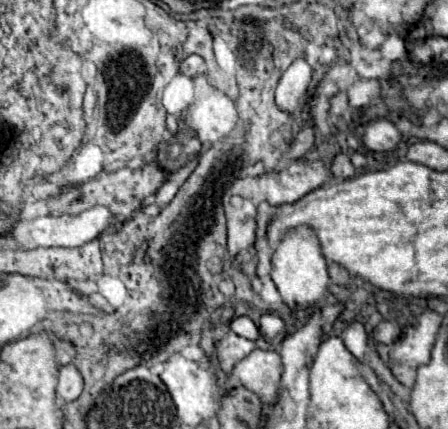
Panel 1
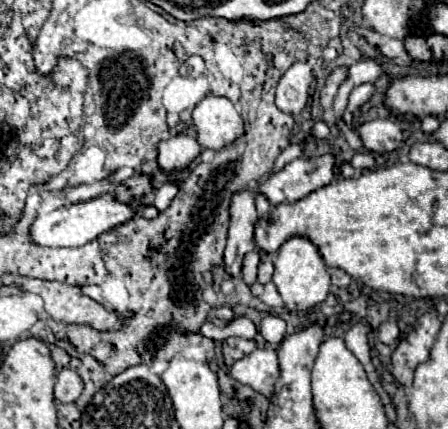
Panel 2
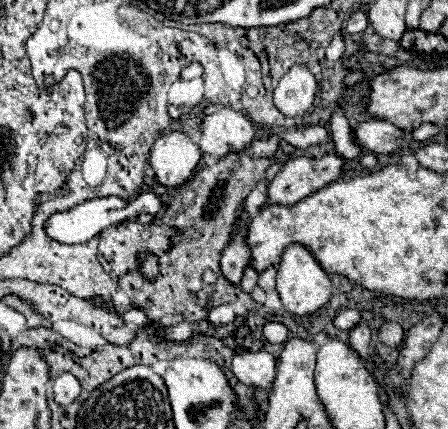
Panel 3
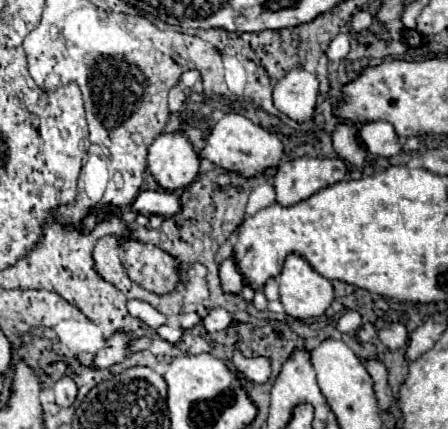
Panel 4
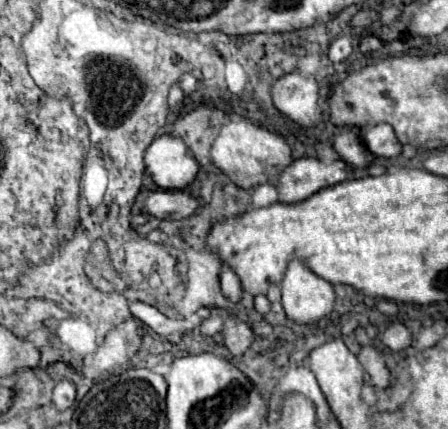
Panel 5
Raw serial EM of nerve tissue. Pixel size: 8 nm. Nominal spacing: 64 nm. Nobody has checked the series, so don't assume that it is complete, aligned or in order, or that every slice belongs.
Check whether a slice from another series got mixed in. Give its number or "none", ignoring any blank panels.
none

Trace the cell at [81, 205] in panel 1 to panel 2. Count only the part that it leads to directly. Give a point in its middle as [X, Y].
[140, 185]

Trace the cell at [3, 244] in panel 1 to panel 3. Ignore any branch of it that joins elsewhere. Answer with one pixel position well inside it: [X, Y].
[77, 226]

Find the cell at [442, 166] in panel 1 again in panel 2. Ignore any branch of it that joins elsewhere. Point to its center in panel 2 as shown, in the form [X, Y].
[433, 155]

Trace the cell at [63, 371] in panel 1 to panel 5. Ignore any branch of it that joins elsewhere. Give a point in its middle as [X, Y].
[64, 396]

